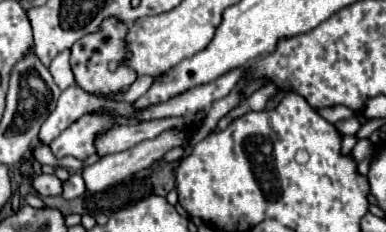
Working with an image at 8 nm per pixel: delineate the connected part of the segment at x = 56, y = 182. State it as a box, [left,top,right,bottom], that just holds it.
[32,175,62,195]

